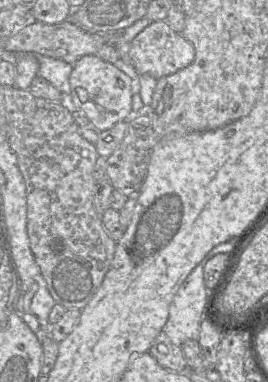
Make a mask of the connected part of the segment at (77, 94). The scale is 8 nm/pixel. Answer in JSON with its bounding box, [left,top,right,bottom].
[64,55,134,131]

